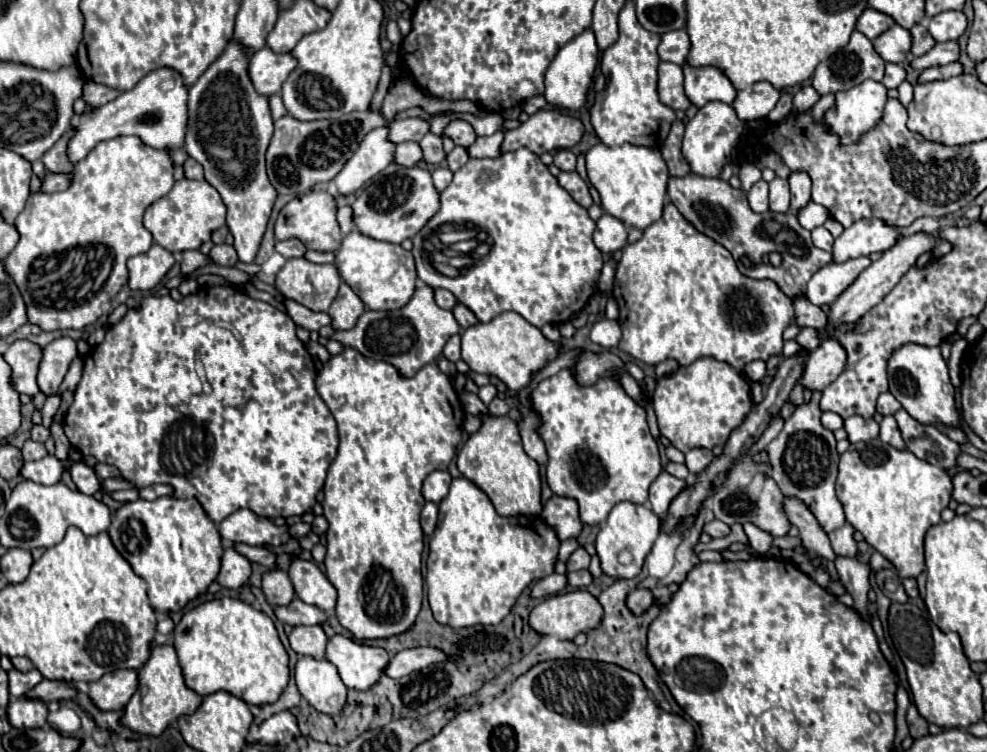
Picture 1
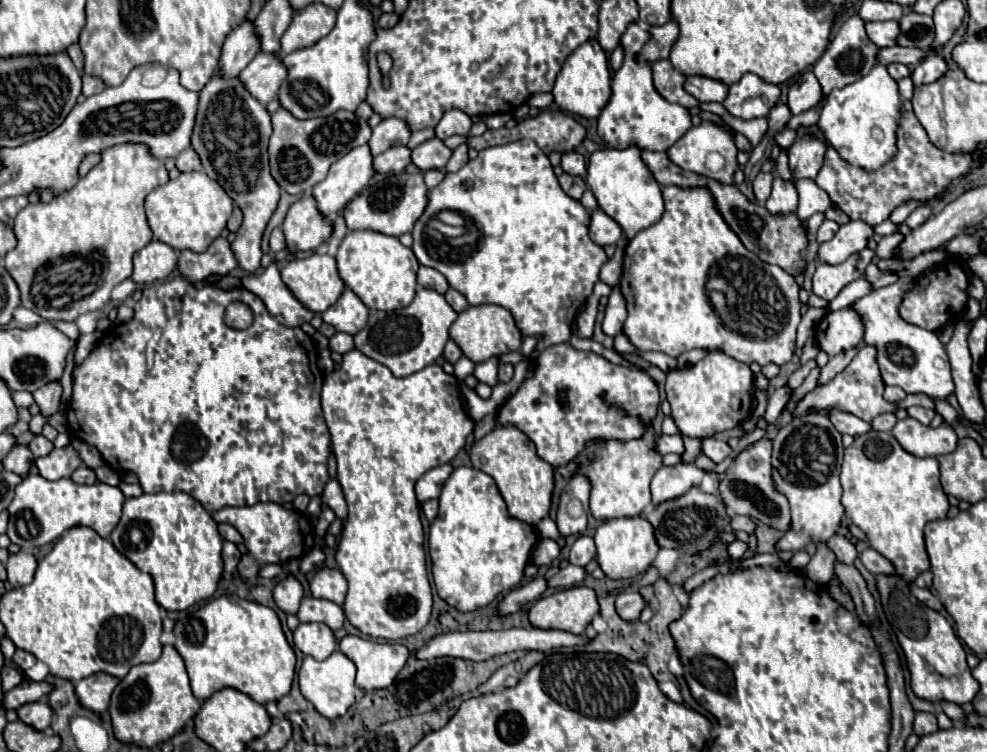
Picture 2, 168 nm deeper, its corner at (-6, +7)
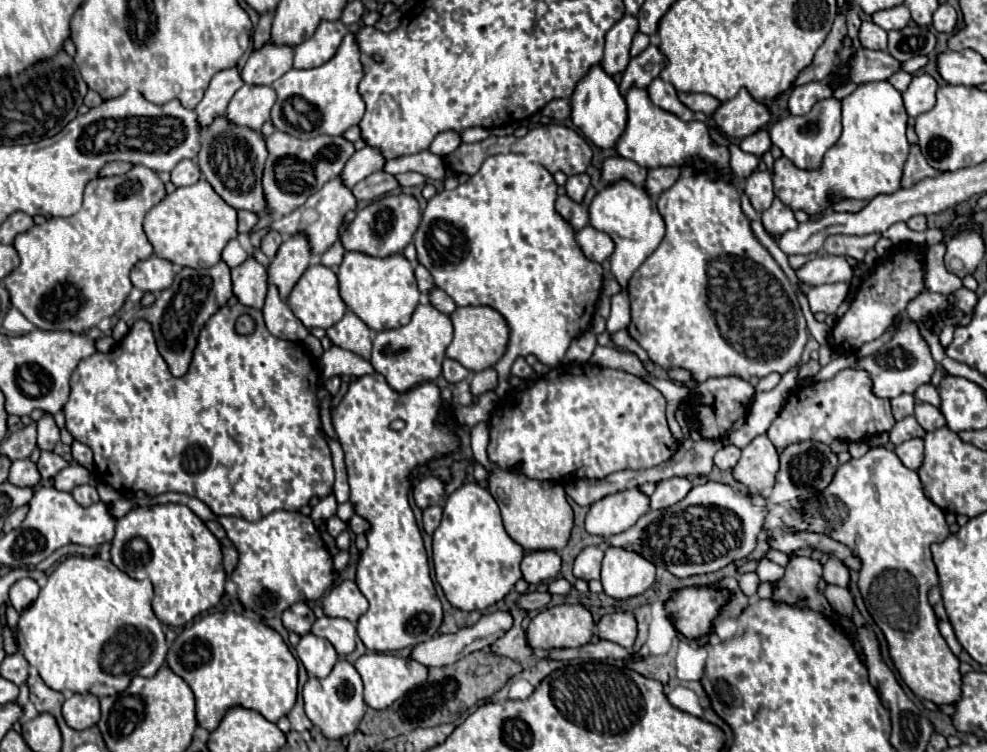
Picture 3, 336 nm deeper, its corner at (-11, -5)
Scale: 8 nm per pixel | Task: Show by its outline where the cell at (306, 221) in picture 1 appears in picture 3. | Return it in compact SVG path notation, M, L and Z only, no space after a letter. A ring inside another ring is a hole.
M303 232L289 236L281 244L275 260L271 262L271 268L267 272L269 284L275 284L281 296L287 298L295 282L307 270L309 262L311 262L311 246L309 246L307 236Z

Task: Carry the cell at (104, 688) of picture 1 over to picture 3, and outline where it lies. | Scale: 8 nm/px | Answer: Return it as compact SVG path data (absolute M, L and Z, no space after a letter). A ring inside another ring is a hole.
M71 694L63 704L65 722L73 730L85 730L99 722L101 706L95 694Z

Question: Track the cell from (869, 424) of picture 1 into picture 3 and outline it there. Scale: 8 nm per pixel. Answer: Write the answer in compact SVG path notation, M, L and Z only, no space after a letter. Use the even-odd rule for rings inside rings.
M911 414L911 416L899 420L899 422L891 428L891 432L889 432L889 442L891 442L893 446L899 446L901 442L905 442L905 440L909 440L909 438L913 438L913 436L921 436L921 438L923 438L923 436L925 436L925 430L917 424L915 416Z

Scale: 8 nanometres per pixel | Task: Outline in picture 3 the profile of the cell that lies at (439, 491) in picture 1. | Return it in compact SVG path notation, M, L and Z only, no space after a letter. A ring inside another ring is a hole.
M425 476L421 478L415 488L413 488L413 498L415 498L415 504L425 510L429 506L437 506L441 504L443 500L443 494L445 494L445 482L437 476Z

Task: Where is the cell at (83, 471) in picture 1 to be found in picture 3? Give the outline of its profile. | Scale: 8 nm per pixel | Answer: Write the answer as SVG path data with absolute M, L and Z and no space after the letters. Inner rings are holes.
M83 484L83 486L75 488L71 494L73 494L73 498L75 498L79 504L83 504L83 506L89 506L89 504L93 504L93 502L99 500L97 490L95 490L93 486L89 486L89 484Z

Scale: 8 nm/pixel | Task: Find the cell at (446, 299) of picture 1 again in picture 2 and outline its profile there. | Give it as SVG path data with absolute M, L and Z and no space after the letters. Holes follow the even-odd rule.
M420 266L420 270L418 270L418 286L436 290L436 292L440 292L440 294L444 294L444 292L448 290L446 278L444 278L438 270L426 268L426 266Z

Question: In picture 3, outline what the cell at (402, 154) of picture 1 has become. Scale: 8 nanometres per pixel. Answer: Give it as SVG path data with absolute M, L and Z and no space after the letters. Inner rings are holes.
M379 170L371 176L367 176L365 180L361 180L359 184L353 186L353 192L357 196L357 200L375 200L387 192L393 192L399 188L399 182L395 180L395 176Z

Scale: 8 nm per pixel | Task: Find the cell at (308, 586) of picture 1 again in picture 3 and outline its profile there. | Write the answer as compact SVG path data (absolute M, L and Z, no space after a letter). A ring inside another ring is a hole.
M345 580L335 584L327 596L323 598L323 612L327 616L347 618L353 624L359 620L359 616L367 610L367 600L359 592L357 584L353 580Z

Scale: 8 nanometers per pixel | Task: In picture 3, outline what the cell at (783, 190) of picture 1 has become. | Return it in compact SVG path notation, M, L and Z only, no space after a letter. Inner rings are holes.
M775 198L773 204L771 204L771 208L767 208L761 214L761 222L763 222L765 230L771 232L771 234L775 234L775 236L781 236L783 232L795 230L799 226L799 222L797 222L795 212L791 210L791 206L783 204L779 198Z

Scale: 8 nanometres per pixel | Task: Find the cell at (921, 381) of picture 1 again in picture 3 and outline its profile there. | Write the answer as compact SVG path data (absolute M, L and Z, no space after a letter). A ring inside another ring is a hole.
M907 314L895 316L895 334L893 338L875 354L863 360L861 364L867 372L871 372L873 378L873 392L879 398L897 398L901 394L915 394L917 388L923 384L931 384L931 378L935 374L937 362L931 356L929 344L921 336L921 330L915 320L911 320Z

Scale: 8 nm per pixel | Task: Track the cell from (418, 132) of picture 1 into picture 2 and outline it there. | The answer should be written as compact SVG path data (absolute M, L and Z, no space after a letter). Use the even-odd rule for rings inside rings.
M386 118L376 128L372 128L372 136L368 140L370 154L378 156L392 146L406 144L408 138L410 138L410 130L408 130L408 124L404 120Z

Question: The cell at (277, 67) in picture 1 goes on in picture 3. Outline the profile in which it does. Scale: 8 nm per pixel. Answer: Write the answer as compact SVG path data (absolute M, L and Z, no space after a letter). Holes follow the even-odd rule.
M241 86L227 106L227 118L239 126L249 126L261 130L269 120L271 108L275 104L275 90L271 86Z

